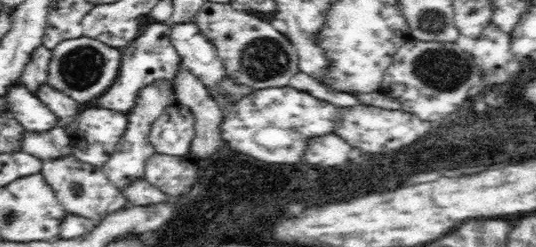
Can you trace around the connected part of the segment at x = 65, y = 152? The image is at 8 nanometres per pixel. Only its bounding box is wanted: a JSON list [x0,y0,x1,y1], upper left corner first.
[22,125,73,159]

